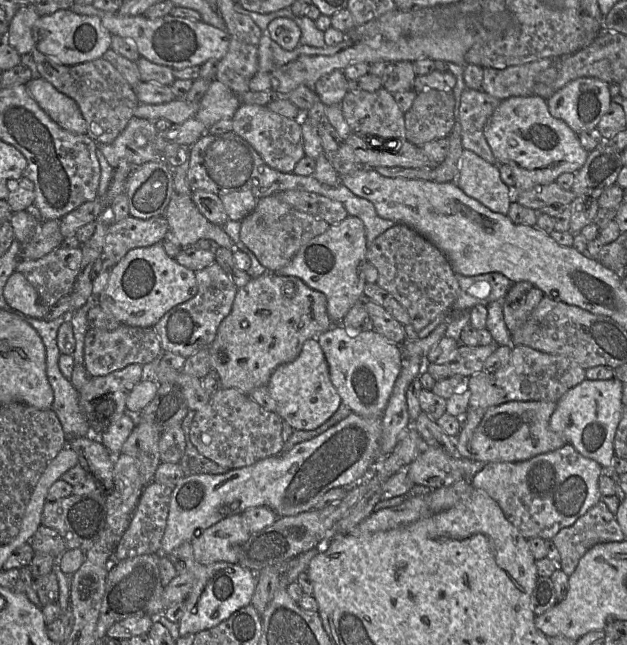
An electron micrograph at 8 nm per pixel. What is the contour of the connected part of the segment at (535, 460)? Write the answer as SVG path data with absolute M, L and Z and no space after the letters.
M569 443L561 448L539 454L521 462L486 463L470 481L475 489L485 491L502 509L505 517L526 539L542 538L551 540L563 528L573 525L591 507L601 501L599 477L604 472L596 461L582 456Z

